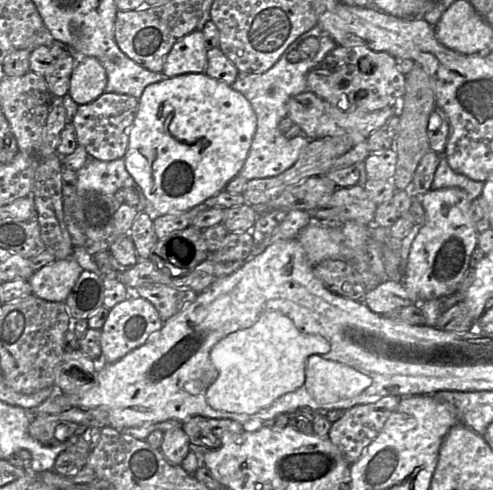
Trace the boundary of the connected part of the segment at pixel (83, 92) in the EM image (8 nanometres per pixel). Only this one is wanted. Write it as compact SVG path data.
M79 56L74 66L68 95L79 105L96 100L105 92L107 73L102 63L92 56Z

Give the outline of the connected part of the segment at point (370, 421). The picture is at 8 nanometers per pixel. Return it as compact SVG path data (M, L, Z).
M386 396L376 402L353 406L332 423L327 436L349 465L355 463L378 436L400 400L401 397Z

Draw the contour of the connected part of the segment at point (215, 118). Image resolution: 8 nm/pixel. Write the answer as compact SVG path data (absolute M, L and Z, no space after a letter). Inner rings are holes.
M204 72L181 74L148 85L138 99L124 160L127 171L148 200L154 217L183 213L223 191L241 171L256 125L256 114L247 98Z

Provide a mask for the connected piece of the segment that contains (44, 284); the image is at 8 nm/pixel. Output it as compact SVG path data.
M72 257L56 259L30 277L32 294L49 302L65 302L82 271Z

